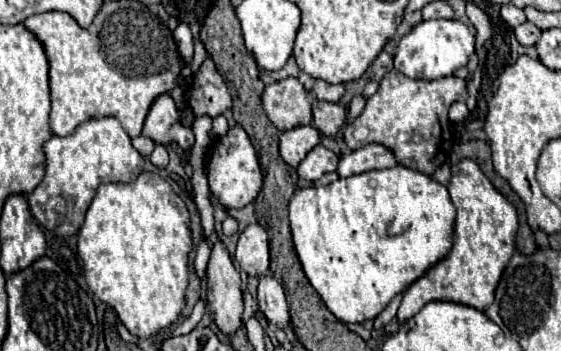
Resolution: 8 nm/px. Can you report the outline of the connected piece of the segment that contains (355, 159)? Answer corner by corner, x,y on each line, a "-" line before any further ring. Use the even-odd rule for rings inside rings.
366,144
354,152
342,154
336,172
340,178
348,178
348,176
362,174
368,170
390,168
394,164
396,164
394,154
388,148
384,148
382,144

